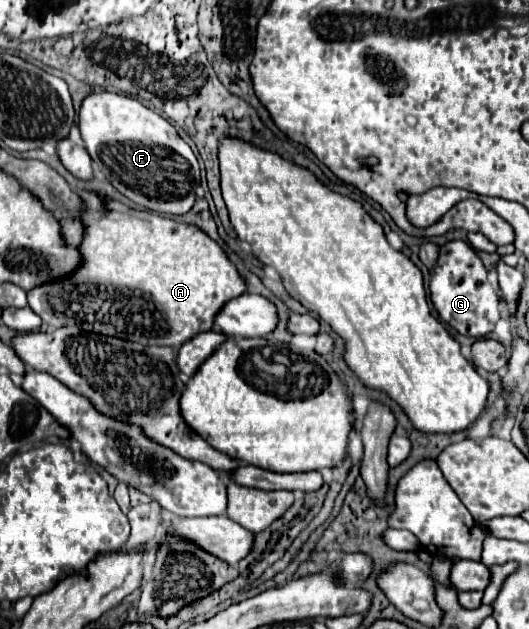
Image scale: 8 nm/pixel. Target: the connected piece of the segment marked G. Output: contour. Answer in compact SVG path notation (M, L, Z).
M450 240L440 246L438 264L430 272L430 300L438 316L462 336L484 338L500 320L500 298L488 280L482 260L466 240Z

